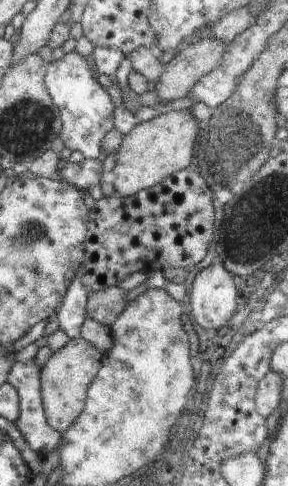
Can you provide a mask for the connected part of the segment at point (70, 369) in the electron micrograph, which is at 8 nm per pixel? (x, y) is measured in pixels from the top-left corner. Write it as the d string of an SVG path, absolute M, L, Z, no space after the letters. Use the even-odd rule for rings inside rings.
M72 338L61 348L53 353L41 369L41 394L47 424L63 433L76 422L77 417L85 408L86 394L89 385L101 368L103 355L84 338Z

